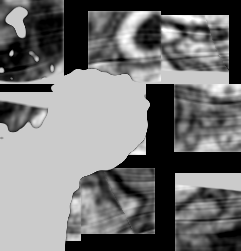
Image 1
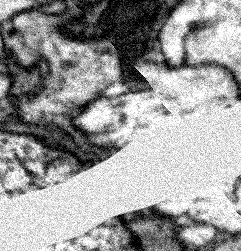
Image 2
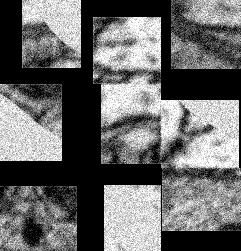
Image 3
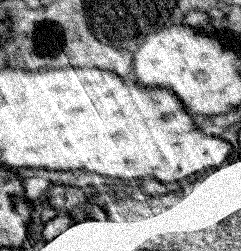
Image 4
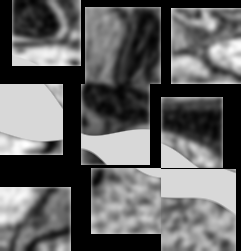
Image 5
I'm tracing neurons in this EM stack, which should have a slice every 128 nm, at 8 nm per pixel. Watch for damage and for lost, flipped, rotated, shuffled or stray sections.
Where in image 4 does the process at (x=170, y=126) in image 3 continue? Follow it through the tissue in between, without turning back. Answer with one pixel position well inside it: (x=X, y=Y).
(x=205, y=71)

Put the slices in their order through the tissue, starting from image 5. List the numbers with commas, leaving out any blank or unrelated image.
5, 1, 2, 4, 3

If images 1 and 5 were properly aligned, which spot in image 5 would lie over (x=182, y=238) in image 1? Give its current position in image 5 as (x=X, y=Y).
(x=214, y=119)

